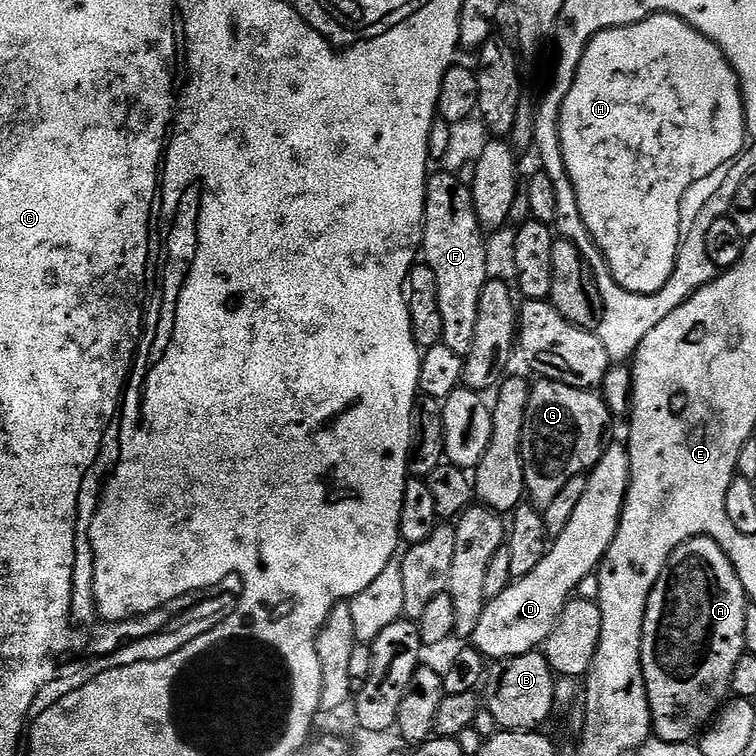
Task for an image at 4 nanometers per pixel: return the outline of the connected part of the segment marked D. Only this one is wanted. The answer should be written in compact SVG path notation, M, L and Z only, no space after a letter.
M609 443L598 463L587 475L586 491L582 494L577 508L570 514L569 523L565 529L549 545L549 552L543 556L542 561L530 574L513 581L502 594L496 595L494 599L485 604L482 616L478 620L478 626L475 627L475 632L470 638L471 645L478 649L485 656L485 659L495 662L507 657L517 657L518 654L530 653L541 647L548 639L562 610L579 589L581 580L595 573L604 559L606 550L609 549L610 542L614 540L614 534L617 533L617 528L620 525L625 496L628 493L629 468L627 447L623 443Z

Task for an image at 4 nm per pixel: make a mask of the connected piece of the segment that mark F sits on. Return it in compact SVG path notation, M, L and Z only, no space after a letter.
M448 172L429 175L424 199L423 263L434 270L438 278L438 310L442 310L442 334L444 344L454 354L468 356L474 346L474 326L478 322L478 298L482 286L490 278L488 272L488 248L484 245L486 233L480 227L472 190L456 176Z

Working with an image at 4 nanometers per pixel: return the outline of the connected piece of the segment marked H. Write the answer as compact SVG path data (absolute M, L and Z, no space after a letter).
M669 12L653 14L637 24L608 28L589 40L576 70L576 77L560 107L560 141L562 158L566 162L566 170L574 186L574 194L578 198L578 210L582 214L582 222L586 230L592 236L592 241L600 247L600 252L613 276L624 278L627 272L637 276L638 279L644 280L642 291L644 295L649 296L660 292L662 286L666 286L676 265L676 255L680 249L682 235L680 207L683 206L688 191L695 184L702 183L707 176L715 177L721 170L727 169L728 165L745 151L744 96L740 92L740 82L736 72L717 44L710 42L710 38L694 30L694 26L690 26L682 18L672 16Z

